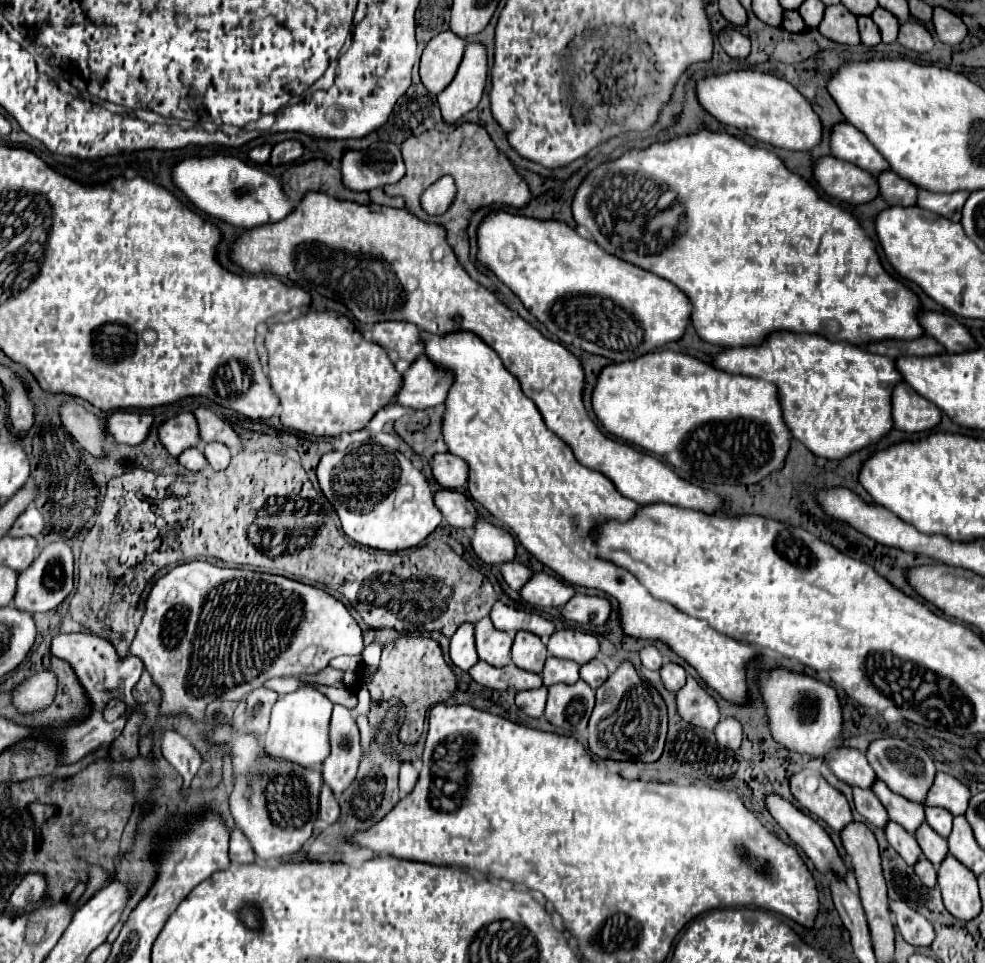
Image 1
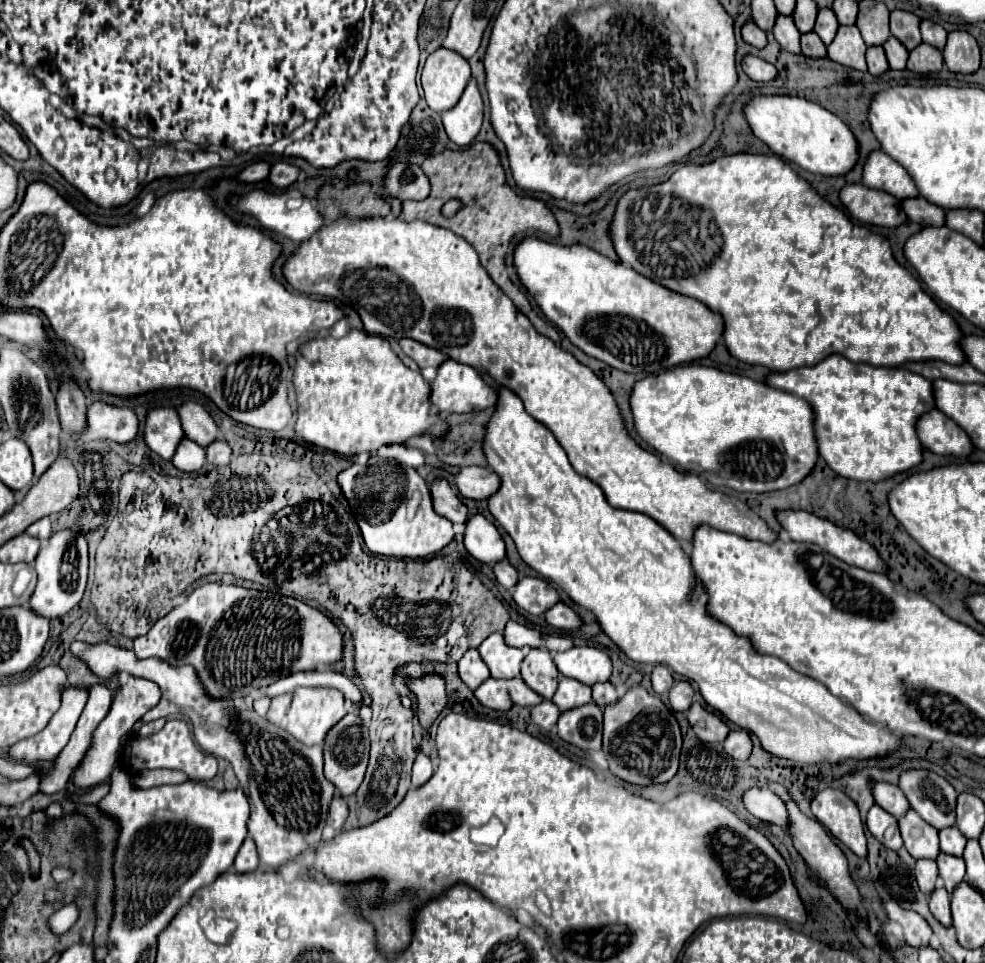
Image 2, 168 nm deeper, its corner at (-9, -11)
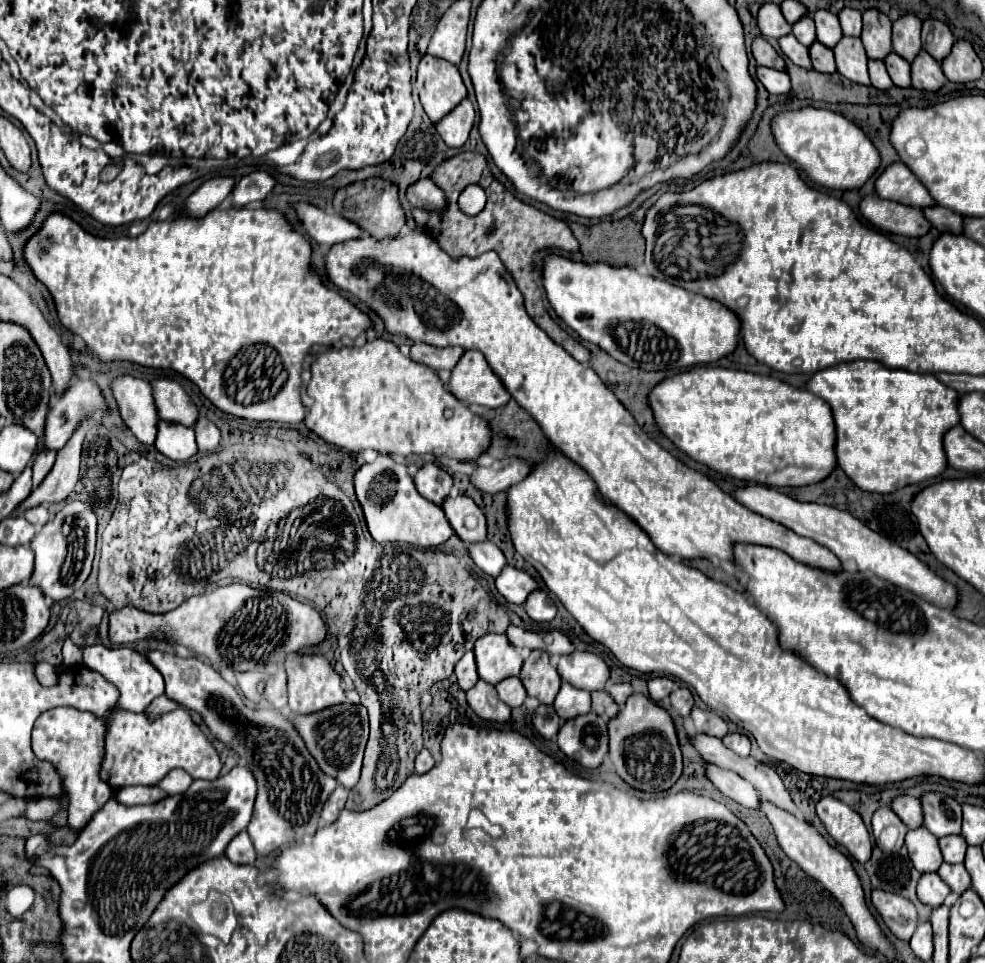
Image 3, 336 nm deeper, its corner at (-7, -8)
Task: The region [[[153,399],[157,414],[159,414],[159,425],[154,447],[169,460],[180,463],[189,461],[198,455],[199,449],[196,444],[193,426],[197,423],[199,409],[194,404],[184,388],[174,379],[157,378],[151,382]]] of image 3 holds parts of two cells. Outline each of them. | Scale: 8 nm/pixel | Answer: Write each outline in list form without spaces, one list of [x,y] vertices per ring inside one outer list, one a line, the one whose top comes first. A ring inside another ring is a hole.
[[[157,378],[152,380],[151,388],[159,419],[193,428],[199,417],[199,409],[179,382]]]
[[[159,419],[154,447],[169,460],[180,463],[198,455],[193,428]]]

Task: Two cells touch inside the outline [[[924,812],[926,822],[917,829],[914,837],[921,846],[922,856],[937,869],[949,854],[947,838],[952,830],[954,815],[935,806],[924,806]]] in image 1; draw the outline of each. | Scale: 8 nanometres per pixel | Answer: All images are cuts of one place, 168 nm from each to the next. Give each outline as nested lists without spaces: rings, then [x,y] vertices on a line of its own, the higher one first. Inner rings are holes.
[[[924,806],[924,812],[926,815],[926,823],[930,825],[933,832],[938,833],[938,836],[942,838],[949,838],[954,815],[946,812],[946,809],[935,806]]]
[[[926,822],[914,833],[919,845],[921,846],[922,856],[925,856],[935,868],[939,868],[941,863],[948,857],[949,846],[947,838],[938,836],[933,832],[930,825]]]

